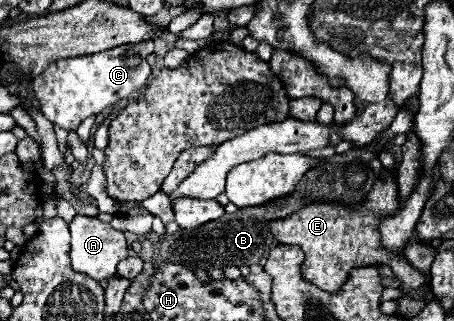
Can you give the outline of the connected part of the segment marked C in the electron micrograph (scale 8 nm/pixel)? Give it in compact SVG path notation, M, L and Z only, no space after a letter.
M148 40L50 64L40 76L36 76L36 80L32 80L34 96L40 104L40 110L54 126L60 126L68 132L76 130L82 120L102 114L106 108L116 106L120 100L132 98L132 94L138 94L146 86L152 74L146 58L152 52L154 42Z

